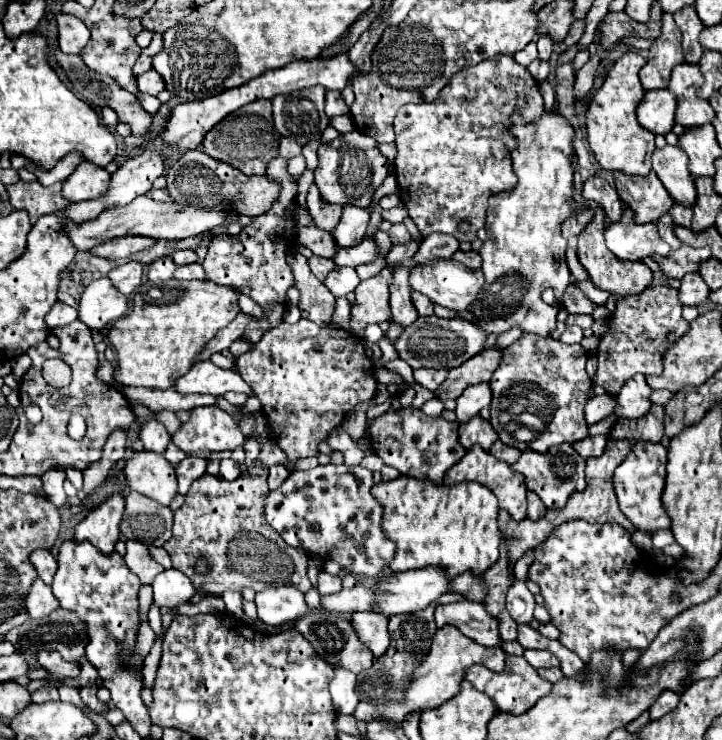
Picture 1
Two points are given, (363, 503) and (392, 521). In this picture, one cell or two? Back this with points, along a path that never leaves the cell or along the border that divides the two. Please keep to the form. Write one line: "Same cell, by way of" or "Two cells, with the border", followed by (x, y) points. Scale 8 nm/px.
Two cells, with the border (373, 484), (371, 488), (372, 493), (382, 503), (383, 507), (382, 529), (386, 532), (386, 537), (394, 541), (396, 546), (394, 560), (391, 561)

